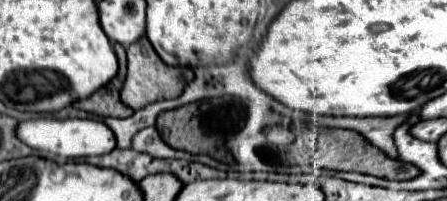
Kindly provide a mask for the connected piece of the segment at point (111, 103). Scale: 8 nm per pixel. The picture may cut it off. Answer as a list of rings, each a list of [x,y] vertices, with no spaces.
[[[112,80],[104,92],[94,92],[86,100],[74,102],[74,108],[98,114],[98,116],[112,116],[112,118],[128,118],[134,114],[134,110],[120,102],[120,86],[122,80]]]

